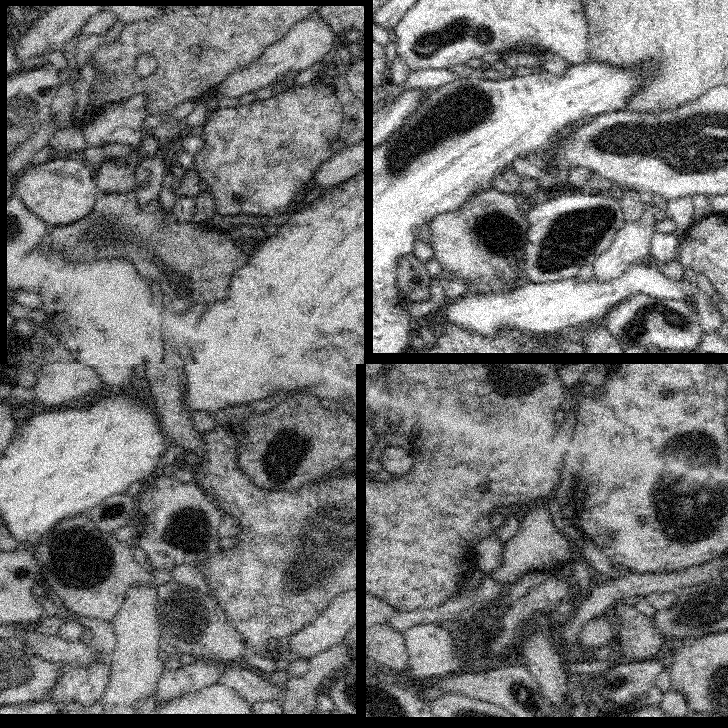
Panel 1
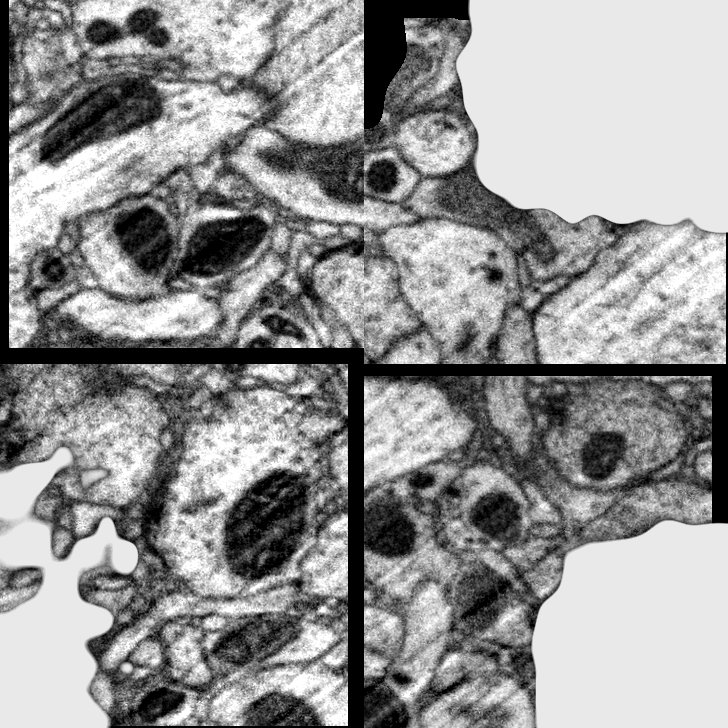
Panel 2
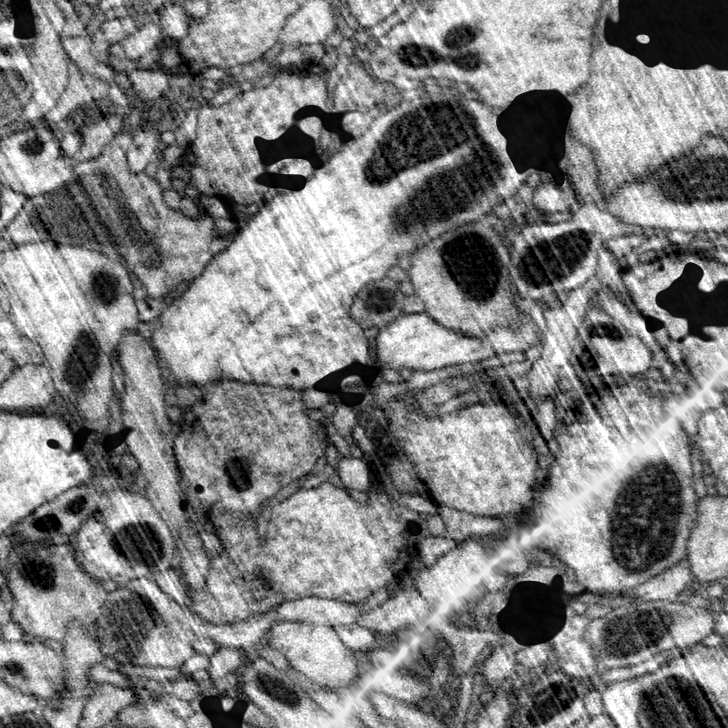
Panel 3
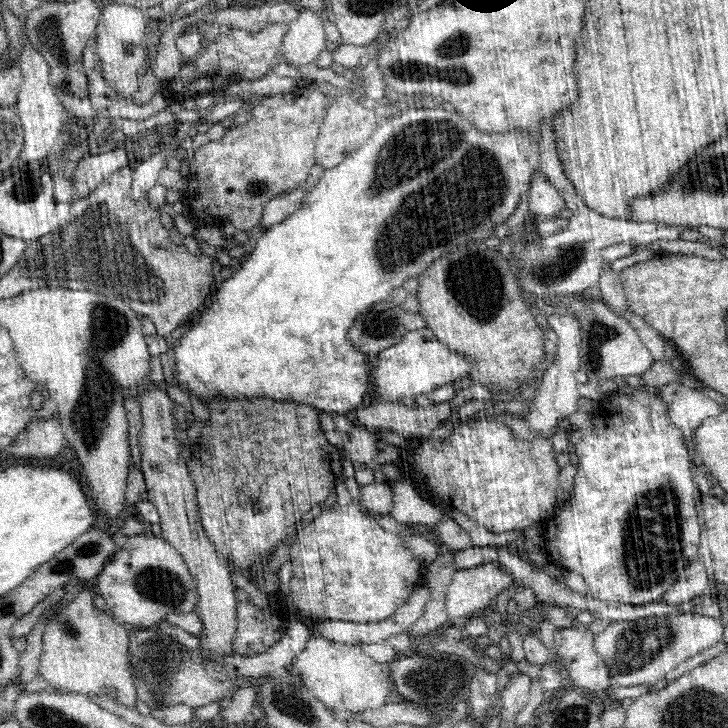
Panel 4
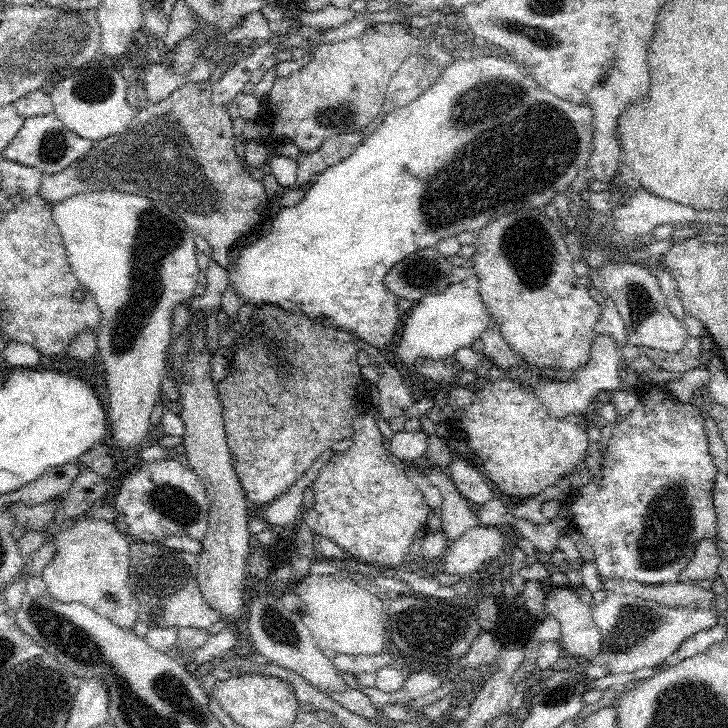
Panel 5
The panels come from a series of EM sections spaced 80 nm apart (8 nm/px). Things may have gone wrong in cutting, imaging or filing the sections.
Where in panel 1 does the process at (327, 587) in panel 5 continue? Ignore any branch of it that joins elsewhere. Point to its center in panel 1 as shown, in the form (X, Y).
(383, 643)

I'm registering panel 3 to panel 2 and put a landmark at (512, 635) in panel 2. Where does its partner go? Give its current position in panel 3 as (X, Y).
(163, 655)

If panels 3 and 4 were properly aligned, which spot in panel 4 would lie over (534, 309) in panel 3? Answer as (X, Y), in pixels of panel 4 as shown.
(536, 318)

